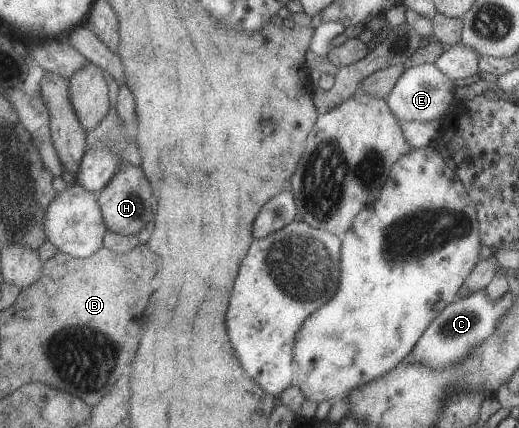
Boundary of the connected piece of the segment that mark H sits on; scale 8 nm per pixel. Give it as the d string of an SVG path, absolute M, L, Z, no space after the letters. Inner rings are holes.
M123 162L121 169L117 171L117 175L113 177L111 183L105 190L101 192L98 198L104 215L105 224L108 230L123 235L139 235L151 221L153 221L153 189L151 189L151 181L145 177L145 171L142 167L135 167L131 163Z

